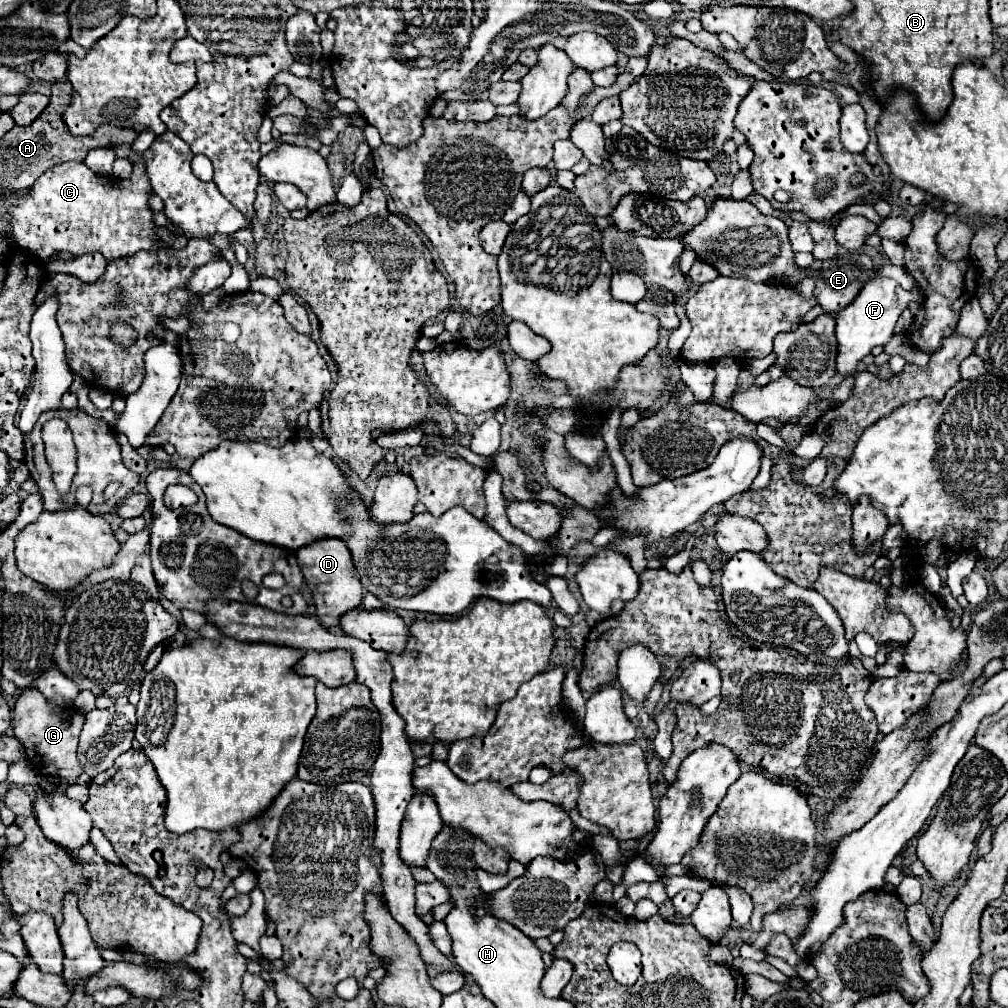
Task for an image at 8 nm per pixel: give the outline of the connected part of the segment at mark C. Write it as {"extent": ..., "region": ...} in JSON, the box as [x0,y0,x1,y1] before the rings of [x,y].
{"extent":[10,159,170,261],"region":[[[142,159],[136,161],[134,171],[128,179],[118,177],[102,177],[92,173],[84,163],[68,161],[48,169],[44,175],[36,179],[36,183],[28,189],[26,195],[20,197],[18,205],[10,207],[10,229],[14,235],[14,243],[40,259],[48,259],[54,253],[72,253],[74,257],[86,255],[90,251],[98,251],[106,257],[106,261],[116,261],[130,257],[138,251],[160,251],[162,247],[170,247],[156,233],[156,223],[152,217],[152,209],[148,199],[152,195],[152,185],[146,175],[146,165]]]}

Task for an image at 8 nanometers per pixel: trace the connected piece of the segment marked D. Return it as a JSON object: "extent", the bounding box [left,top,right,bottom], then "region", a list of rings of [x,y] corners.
{"extent":[296,539,364,629],"region":[[[324,539],[312,545],[306,545],[304,549],[296,551],[298,557],[298,565],[304,573],[304,579],[310,587],[318,587],[312,589],[312,599],[316,605],[316,617],[318,621],[326,627],[326,629],[334,629],[340,623],[340,617],[346,611],[358,609],[362,603],[362,595],[364,595],[364,587],[356,577],[354,565],[352,565],[352,557],[348,547],[344,545],[344,541],[338,539]]]}

